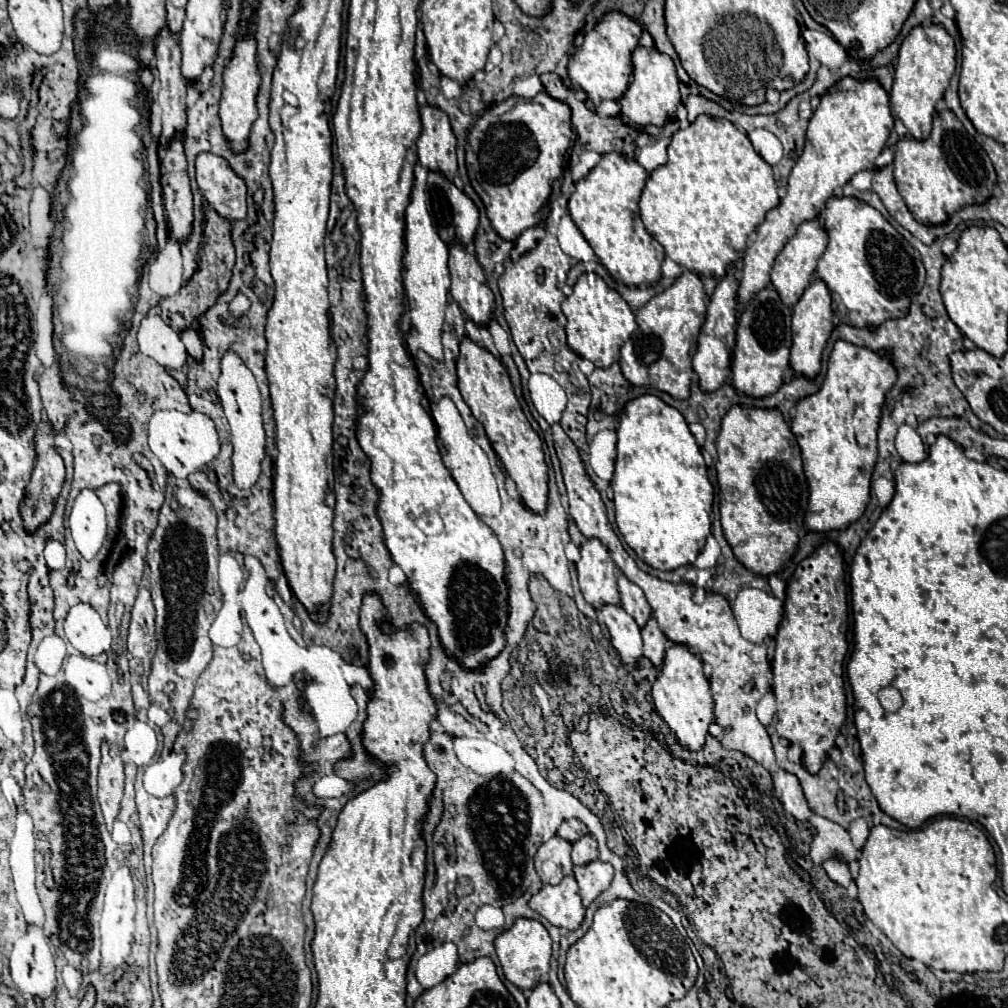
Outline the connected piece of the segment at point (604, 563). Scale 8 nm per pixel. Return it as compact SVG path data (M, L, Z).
M586 540L580 546L582 558L576 562L580 590L590 606L596 610L614 604L620 606L616 586L616 566L610 562L608 550L598 540Z

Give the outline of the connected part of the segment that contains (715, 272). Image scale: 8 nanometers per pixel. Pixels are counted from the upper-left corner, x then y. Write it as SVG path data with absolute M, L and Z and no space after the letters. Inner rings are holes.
M698 116L688 128L678 130L668 146L668 162L650 172L640 198L640 218L650 236L662 244L668 258L706 278L724 278L726 270L744 254L748 236L764 216L780 204L774 170L766 164L730 120Z

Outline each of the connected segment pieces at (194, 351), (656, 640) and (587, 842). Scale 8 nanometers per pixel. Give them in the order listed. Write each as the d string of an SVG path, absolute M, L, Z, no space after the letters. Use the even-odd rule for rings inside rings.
M184 330L182 342L184 342L188 354L190 354L196 362L202 362L202 340L198 338L198 332L194 332L194 330Z
M650 618L650 622L642 628L642 640L644 640L644 656L656 666L660 668L664 662L664 652L668 648L668 640L662 634L662 630L658 628L656 620Z
M586 834L578 842L574 842L572 846L574 846L572 848L572 862L576 866L584 866L584 864L598 860L598 844L594 842L594 836Z

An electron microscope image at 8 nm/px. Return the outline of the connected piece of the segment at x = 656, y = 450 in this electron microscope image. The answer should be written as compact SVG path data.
M644 394L624 406L616 428L616 470L612 478L616 526L626 544L636 552L640 560L658 570L676 570L680 566L692 566L710 534L710 512L714 500L714 488L708 480L708 470L692 432L684 416L664 404L652 394Z

